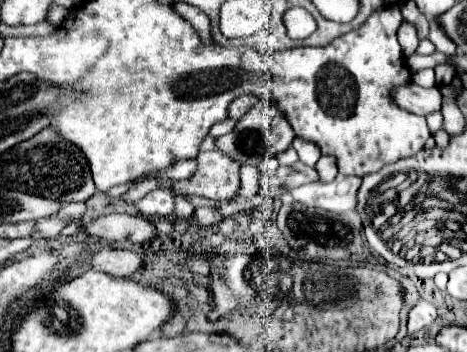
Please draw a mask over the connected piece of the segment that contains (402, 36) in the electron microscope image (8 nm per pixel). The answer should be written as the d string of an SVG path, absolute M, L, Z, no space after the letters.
M404 21L402 27L398 29L398 41L400 41L400 45L402 45L404 55L410 57L410 55L416 51L418 43L420 43L418 33L416 33L416 27L414 27L412 23L406 23L406 21Z

